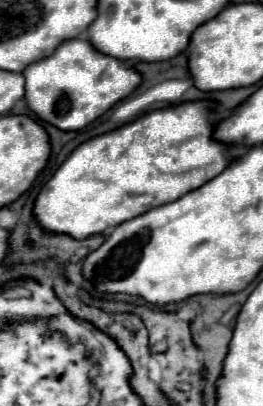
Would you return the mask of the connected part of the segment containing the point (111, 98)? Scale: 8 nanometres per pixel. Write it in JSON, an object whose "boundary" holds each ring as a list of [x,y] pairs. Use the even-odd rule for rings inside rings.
{"boundary":[[[86,37],[64,41],[54,55],[40,59],[36,65],[24,69],[26,77],[26,105],[46,123],[56,125],[62,131],[78,131],[90,125],[94,119],[110,111],[118,101],[126,99],[140,83],[138,71],[124,61],[104,57],[96,53]]]}

